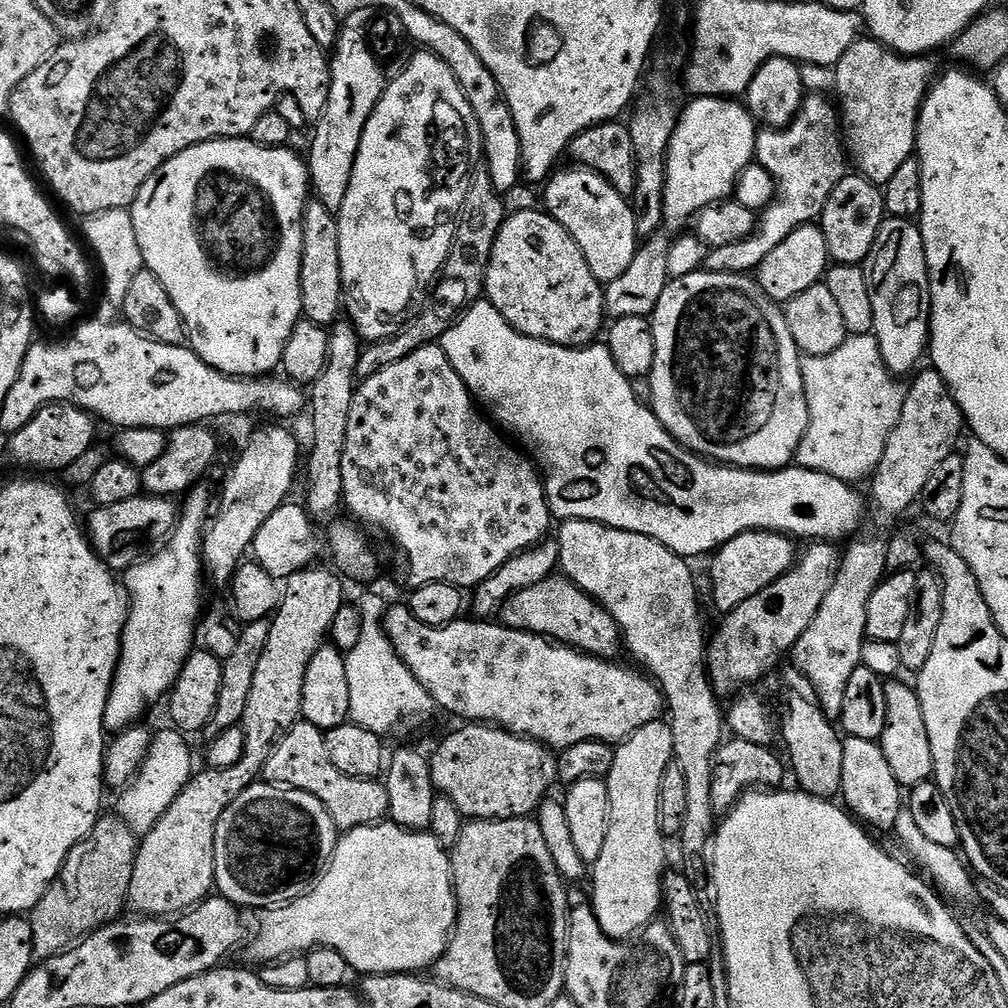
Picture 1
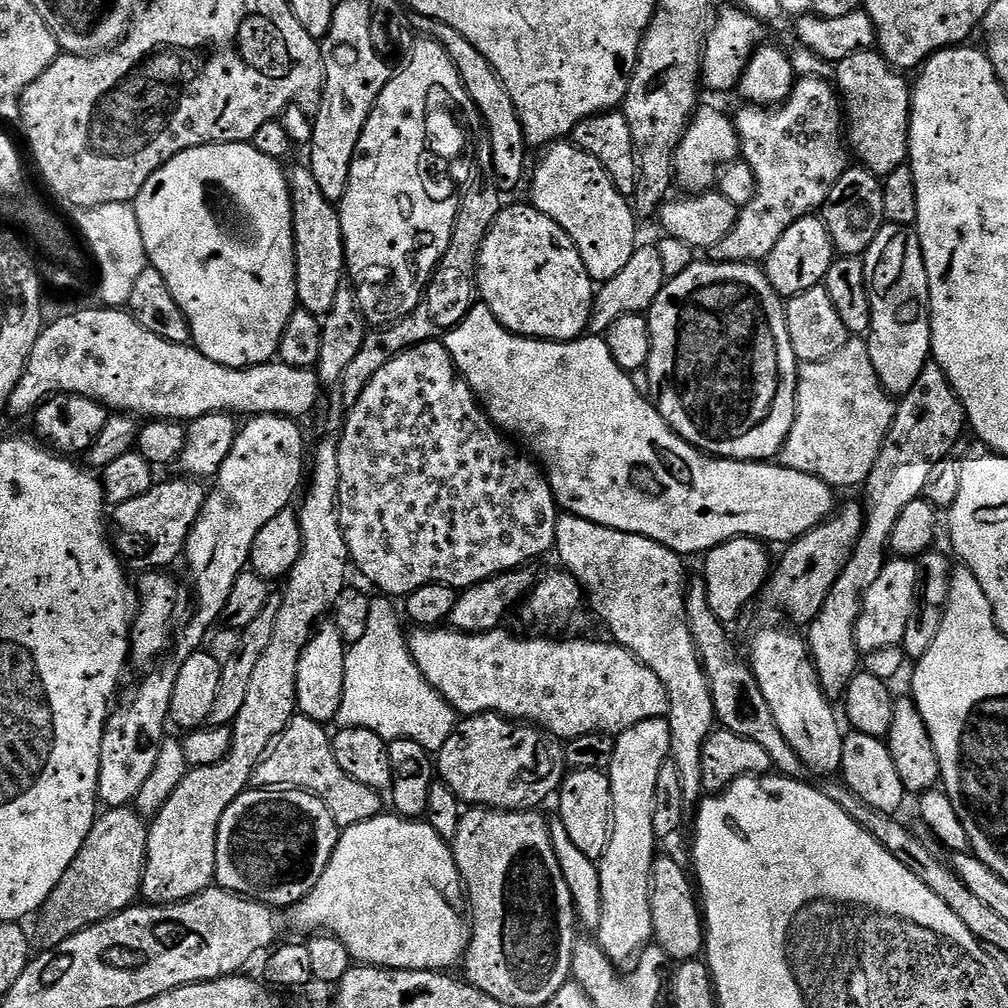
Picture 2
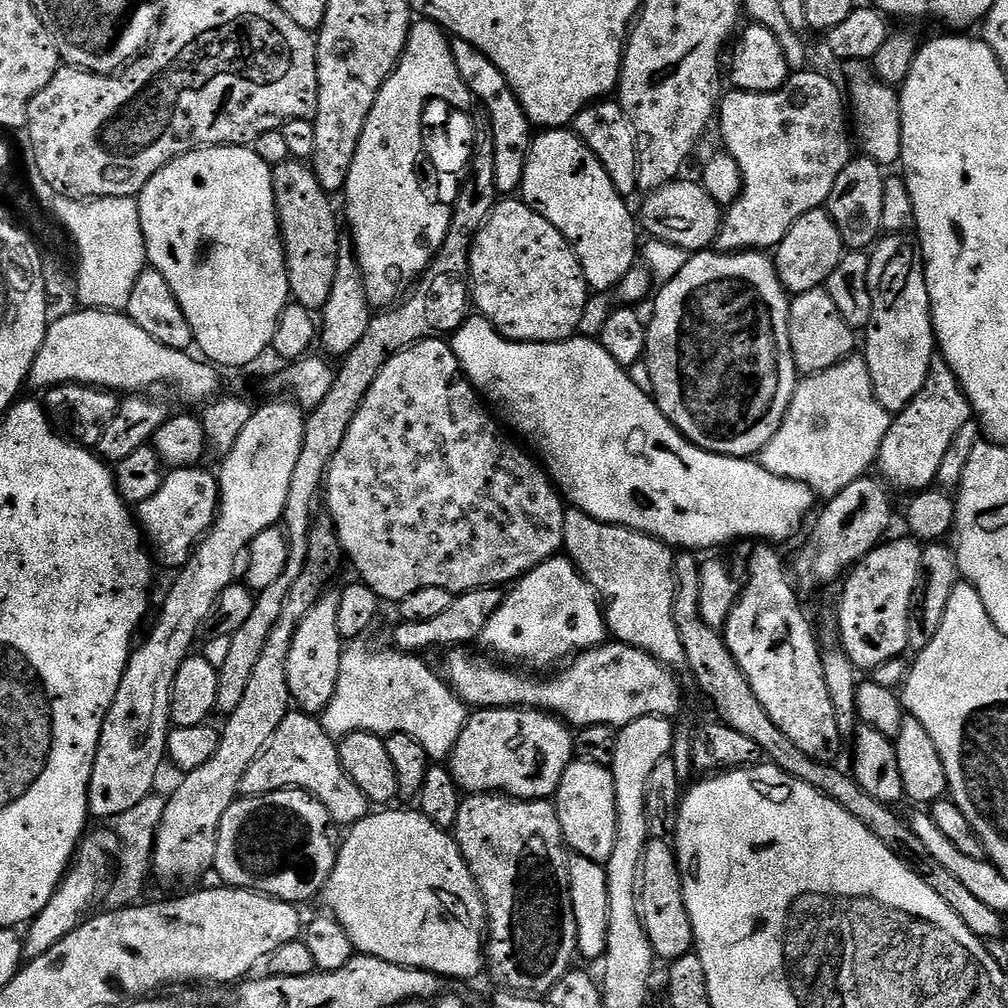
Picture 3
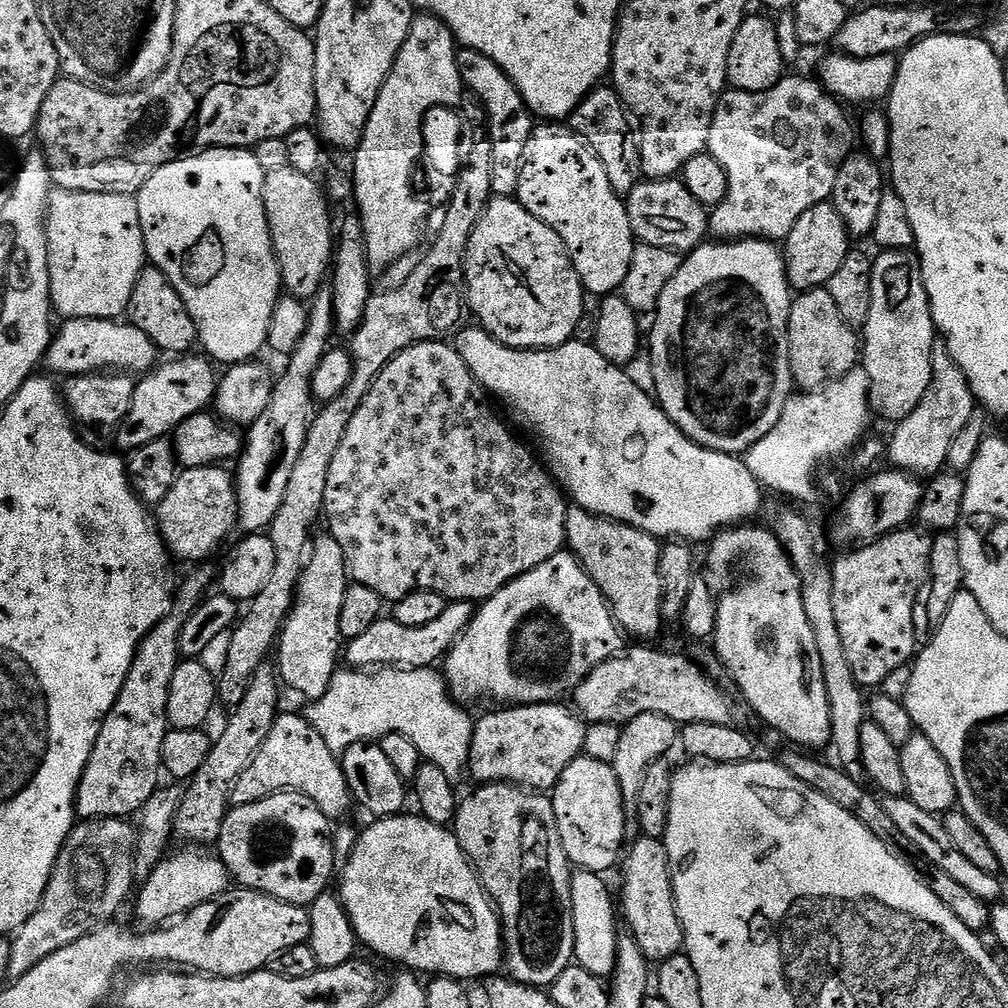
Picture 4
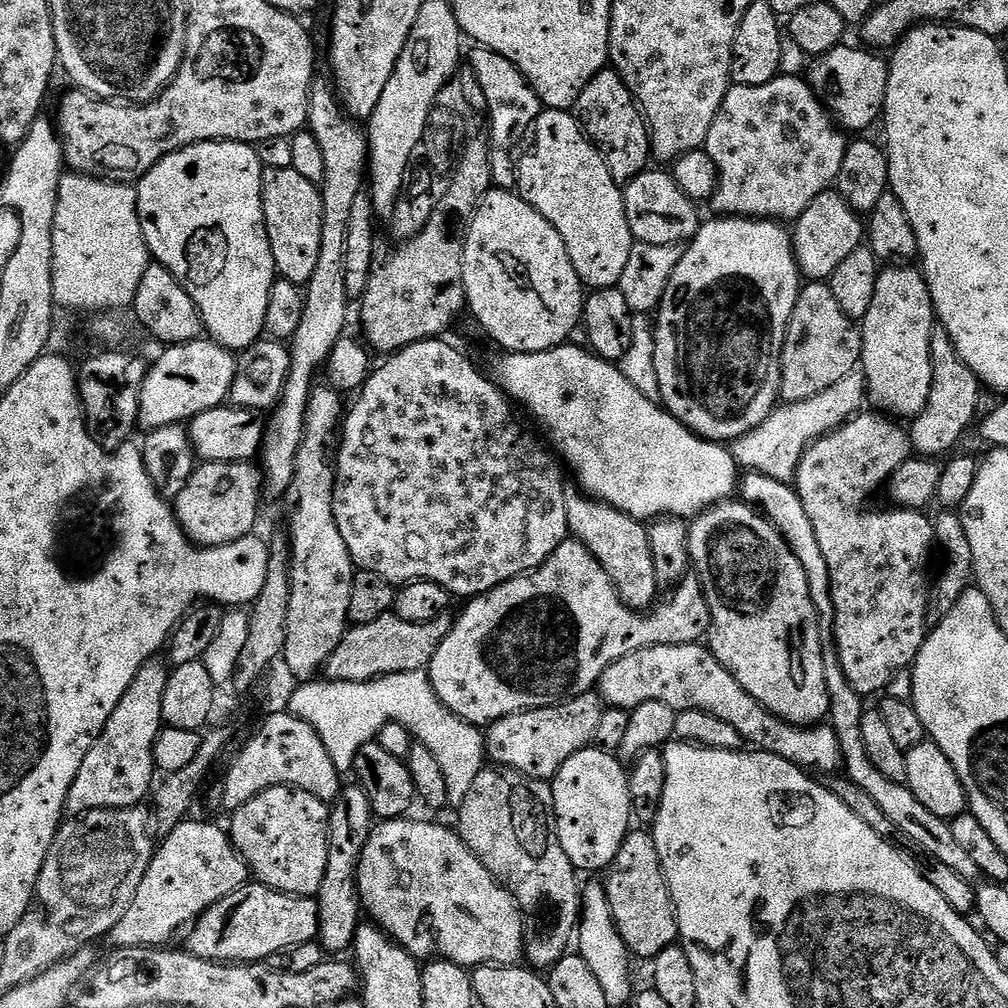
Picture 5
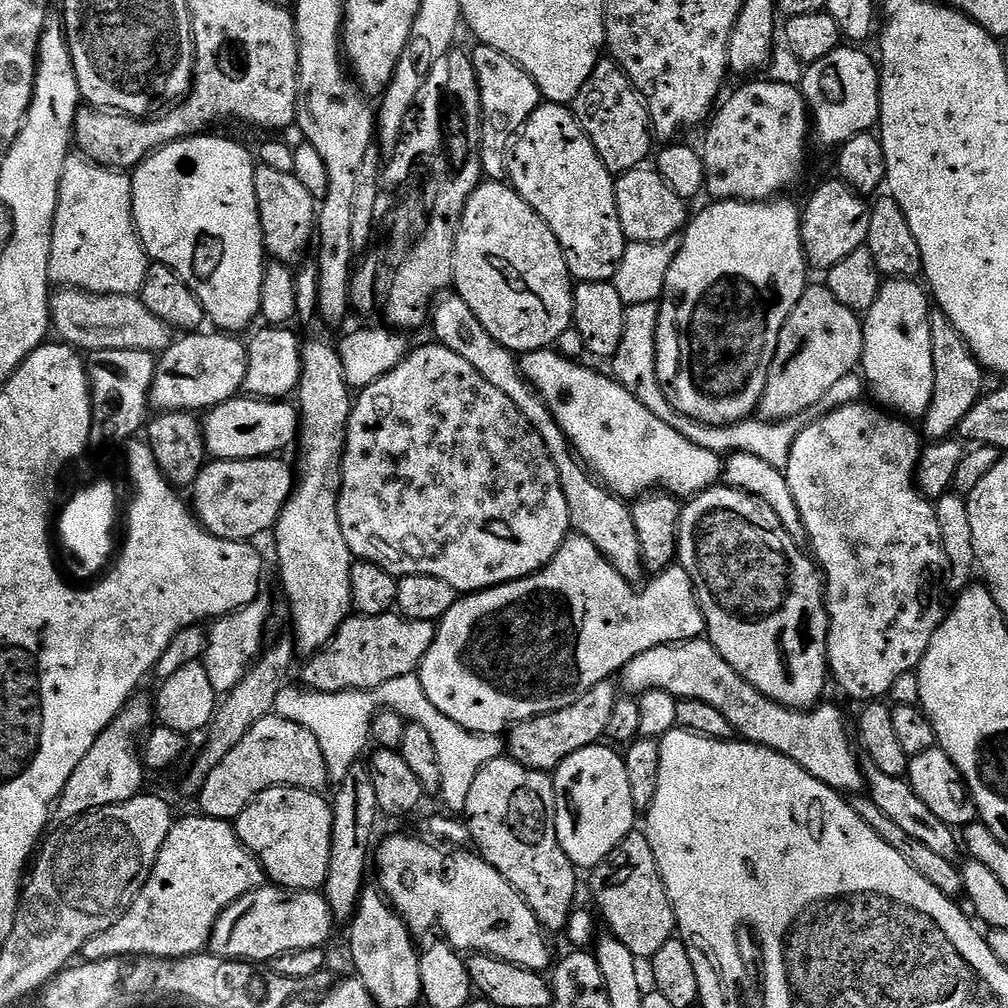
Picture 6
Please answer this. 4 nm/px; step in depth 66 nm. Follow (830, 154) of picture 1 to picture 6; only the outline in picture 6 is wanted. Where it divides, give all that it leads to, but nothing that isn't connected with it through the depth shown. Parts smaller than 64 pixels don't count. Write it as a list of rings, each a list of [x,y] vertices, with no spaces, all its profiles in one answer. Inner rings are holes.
[[[763,78],[757,84],[748,84],[729,104],[719,107],[707,128],[702,155],[707,176],[706,192],[712,195],[713,201],[767,202],[787,193],[784,192],[787,188],[803,182],[804,171],[808,168],[810,109],[799,87],[778,84],[769,78]]]

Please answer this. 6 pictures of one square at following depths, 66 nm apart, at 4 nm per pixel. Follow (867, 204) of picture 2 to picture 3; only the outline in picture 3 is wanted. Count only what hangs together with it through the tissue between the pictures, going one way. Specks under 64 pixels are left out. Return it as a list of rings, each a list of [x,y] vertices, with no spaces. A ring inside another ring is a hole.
[[[854,158],[838,174],[838,182],[834,182],[834,190],[830,190],[830,198],[826,205],[828,216],[838,226],[838,234],[842,234],[842,242],[848,250],[868,250],[882,236],[882,190],[885,177],[880,176],[881,165],[867,158]]]

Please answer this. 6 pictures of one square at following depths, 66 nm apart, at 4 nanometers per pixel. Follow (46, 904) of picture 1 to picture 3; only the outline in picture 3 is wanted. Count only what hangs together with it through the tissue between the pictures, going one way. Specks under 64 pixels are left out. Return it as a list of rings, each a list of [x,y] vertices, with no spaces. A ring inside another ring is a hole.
[[[153,794],[138,802],[138,806],[126,810],[126,814],[118,814],[111,821],[111,831],[115,833],[118,841],[118,863],[106,888],[109,909],[127,908],[141,899],[139,896],[143,894],[144,887],[148,884],[148,876],[150,880],[153,875],[152,851],[156,845],[156,831],[162,822],[162,814],[167,805],[168,801],[163,795],[160,797],[159,794]]]

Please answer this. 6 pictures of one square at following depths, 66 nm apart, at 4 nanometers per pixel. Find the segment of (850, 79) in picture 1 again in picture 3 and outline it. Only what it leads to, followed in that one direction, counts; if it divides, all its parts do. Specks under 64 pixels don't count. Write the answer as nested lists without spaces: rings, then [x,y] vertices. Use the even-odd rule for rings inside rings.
[[[852,62],[847,68],[852,85],[846,88],[846,96],[850,101],[850,120],[854,125],[854,140],[859,151],[861,148],[864,151],[861,153],[878,165],[899,165],[902,134],[900,133],[900,97],[897,89],[877,78],[873,69],[863,63]]]

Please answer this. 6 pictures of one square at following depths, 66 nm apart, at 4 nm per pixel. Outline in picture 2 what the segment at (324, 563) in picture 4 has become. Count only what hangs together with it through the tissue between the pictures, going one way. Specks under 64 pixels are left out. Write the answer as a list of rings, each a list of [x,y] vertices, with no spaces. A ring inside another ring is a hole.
[[[324,622],[317,627],[302,650],[302,658],[298,658],[298,682],[296,683],[296,707],[299,715],[310,718],[314,722],[328,726],[338,714],[338,706],[342,706],[342,690],[346,682],[346,645],[335,623]]]

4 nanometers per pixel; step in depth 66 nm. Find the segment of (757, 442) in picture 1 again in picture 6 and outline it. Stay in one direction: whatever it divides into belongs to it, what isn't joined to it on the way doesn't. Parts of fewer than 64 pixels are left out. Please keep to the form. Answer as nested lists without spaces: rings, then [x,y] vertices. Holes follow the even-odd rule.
[[[773,198],[767,202],[745,202],[742,200],[721,200],[719,202],[709,203],[709,208],[704,208],[700,213],[695,213],[694,219],[687,225],[686,231],[683,233],[680,240],[680,249],[677,252],[677,256],[673,260],[673,264],[670,266],[669,273],[666,274],[666,282],[662,299],[659,301],[660,318],[657,324],[657,374],[660,379],[660,385],[664,392],[670,393],[670,399],[672,401],[672,407],[675,411],[688,416],[692,420],[696,420],[699,424],[705,425],[709,428],[726,428],[733,424],[739,424],[741,420],[749,419],[759,409],[760,400],[764,397],[764,391],[768,385],[768,379],[770,378],[770,370],[772,369],[772,363],[776,357],[776,351],[778,350],[778,338],[782,334],[782,326],[786,326],[786,322],[790,318],[790,314],[794,310],[794,306],[798,306],[798,302],[802,298],[805,288],[810,283],[810,265],[806,257],[804,257],[804,233],[802,231],[802,212],[801,209],[796,209],[790,201],[784,200],[788,198]]]

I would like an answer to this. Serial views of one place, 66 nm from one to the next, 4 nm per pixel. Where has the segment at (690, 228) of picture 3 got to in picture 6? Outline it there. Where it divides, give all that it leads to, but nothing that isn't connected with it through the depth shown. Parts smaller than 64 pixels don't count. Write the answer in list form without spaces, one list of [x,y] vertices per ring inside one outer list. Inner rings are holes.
[[[641,166],[638,168],[631,168],[628,172],[619,173],[615,177],[616,181],[616,205],[618,206],[618,218],[622,222],[622,230],[624,231],[625,241],[633,242],[636,241],[638,243],[650,243],[650,244],[663,244],[665,240],[669,240],[672,237],[679,237],[681,233],[685,231],[686,225],[690,220],[690,212],[688,216],[688,208],[689,205],[682,198],[678,198],[678,194],[674,194],[674,190],[670,190],[670,186],[663,180],[660,176],[660,173],[653,170],[648,166]]]

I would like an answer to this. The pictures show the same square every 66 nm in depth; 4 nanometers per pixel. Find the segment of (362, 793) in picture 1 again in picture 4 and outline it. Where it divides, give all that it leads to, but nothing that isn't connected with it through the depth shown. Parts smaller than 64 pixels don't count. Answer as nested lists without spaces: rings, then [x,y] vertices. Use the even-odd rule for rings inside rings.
[[[307,715],[276,717],[274,726],[262,742],[262,750],[254,754],[250,766],[242,770],[242,774],[232,785],[230,797],[233,805],[258,802],[275,792],[300,792],[310,798],[322,810],[322,814],[330,822],[340,822],[351,808],[354,808],[352,791],[346,782],[344,767],[340,765],[340,756],[326,746],[322,734],[310,726]]]

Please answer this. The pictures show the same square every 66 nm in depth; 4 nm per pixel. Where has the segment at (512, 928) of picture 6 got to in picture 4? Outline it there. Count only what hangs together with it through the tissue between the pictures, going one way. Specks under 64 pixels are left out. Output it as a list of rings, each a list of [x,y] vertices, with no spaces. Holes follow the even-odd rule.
[[[419,814],[408,815],[390,816],[372,822],[372,825],[365,832],[361,831],[357,835],[354,850],[349,854],[346,863],[343,865],[342,875],[339,877],[339,880],[341,880],[340,888],[338,887],[338,895],[344,904],[344,909],[350,918],[350,922],[354,926],[357,941],[363,947],[365,944],[370,951],[377,952],[378,955],[385,956],[386,959],[400,964],[396,966],[403,966],[405,969],[417,974],[432,972],[428,974],[451,976],[453,980],[461,982],[480,979],[480,981],[483,981],[487,977],[497,975],[504,964],[504,934],[500,922],[500,913],[496,911],[496,905],[492,903],[488,893],[484,891],[484,886],[476,874],[476,869],[473,868],[468,855],[462,850],[455,831],[449,830],[443,824],[430,822]]]

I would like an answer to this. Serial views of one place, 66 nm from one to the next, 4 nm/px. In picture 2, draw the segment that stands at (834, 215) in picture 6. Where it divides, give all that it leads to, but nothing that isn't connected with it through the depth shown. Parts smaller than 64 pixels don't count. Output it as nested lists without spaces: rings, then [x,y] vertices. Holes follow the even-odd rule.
[[[813,214],[794,222],[782,238],[778,238],[778,246],[770,250],[762,267],[770,286],[782,298],[791,298],[811,288],[821,287],[834,259],[832,239],[826,230],[823,219]]]

